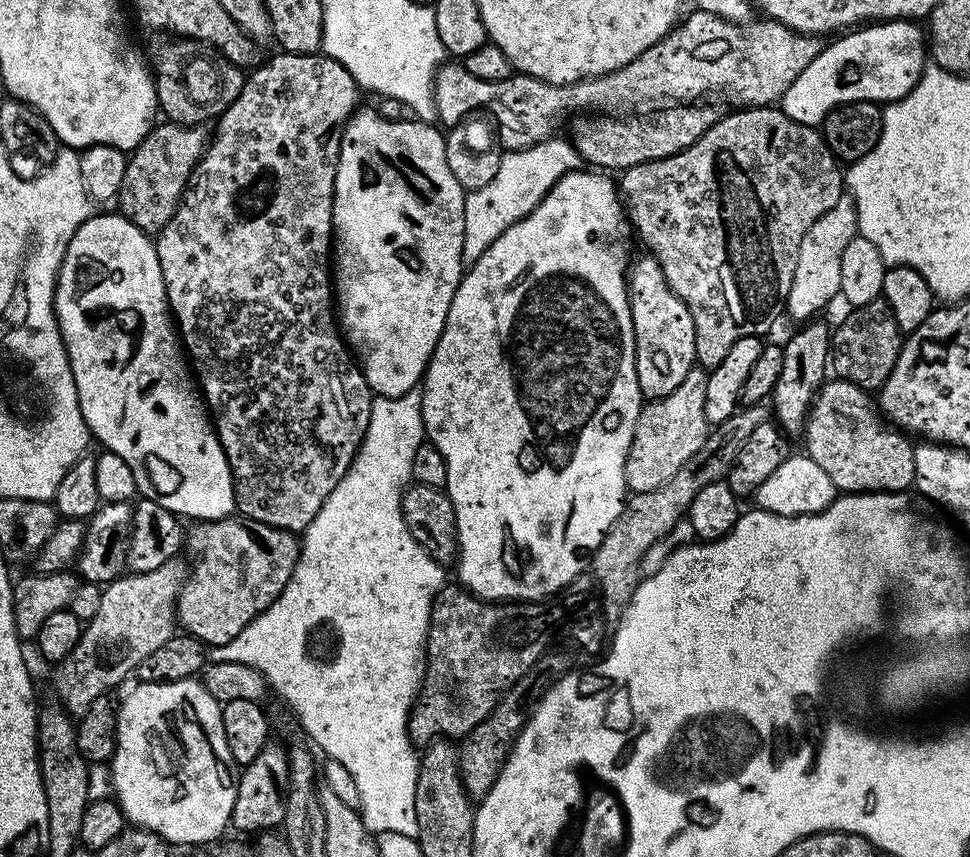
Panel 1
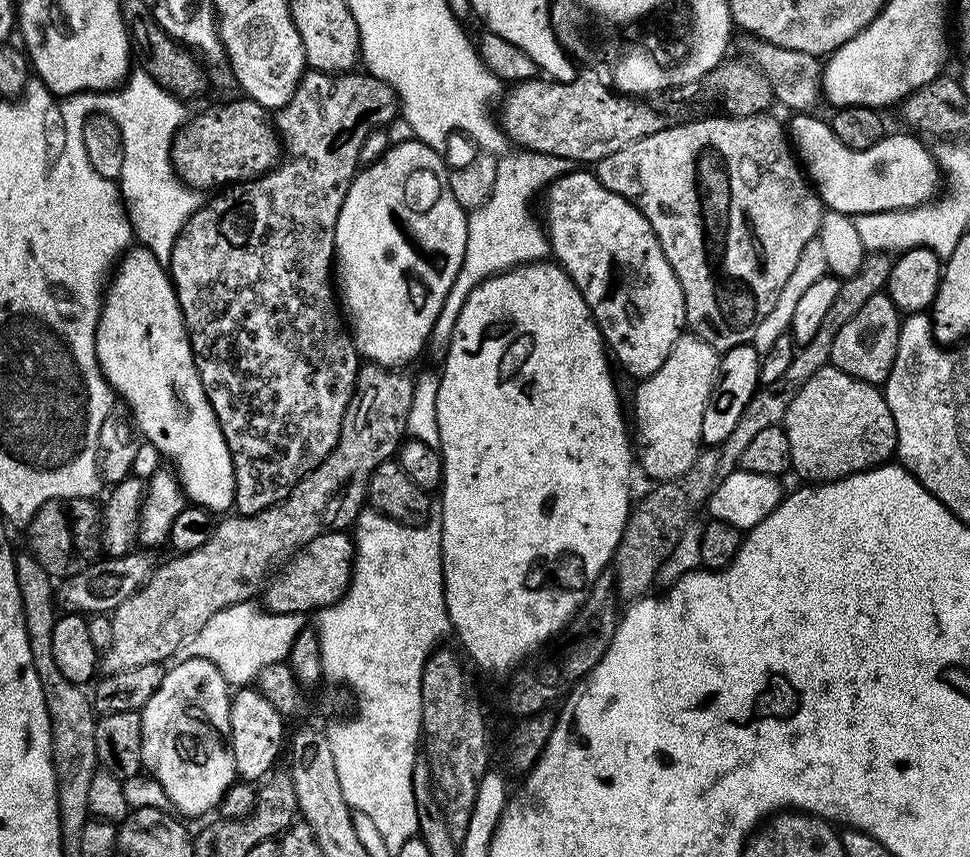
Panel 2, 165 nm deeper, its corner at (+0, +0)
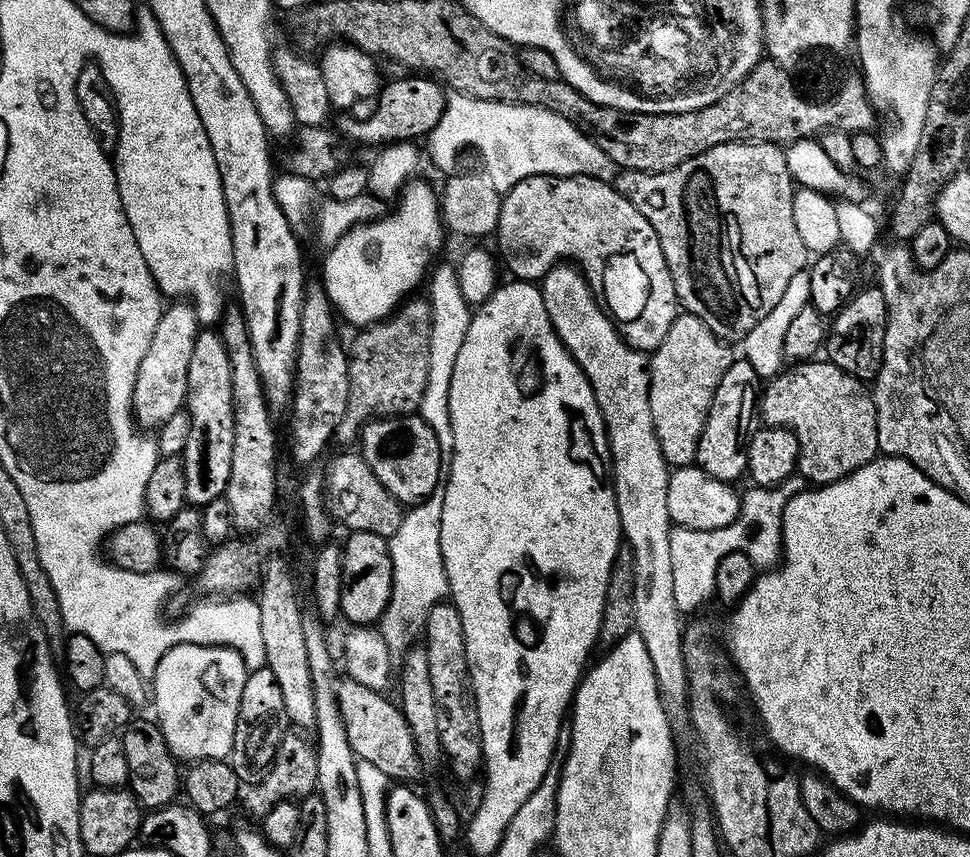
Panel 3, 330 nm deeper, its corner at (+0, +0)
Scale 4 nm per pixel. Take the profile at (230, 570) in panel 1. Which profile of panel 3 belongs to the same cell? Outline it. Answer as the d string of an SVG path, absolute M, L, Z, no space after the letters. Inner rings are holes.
M348 532L346 538L348 541L343 541L342 544L346 587L340 599L340 616L348 619L349 625L352 626L372 626L383 618L392 593L392 563L390 562L388 541L383 536L369 532Z

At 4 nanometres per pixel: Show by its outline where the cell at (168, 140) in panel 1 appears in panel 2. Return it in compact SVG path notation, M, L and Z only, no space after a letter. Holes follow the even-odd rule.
M239 99L208 108L193 120L191 117L174 138L172 169L189 188L220 190L225 186L240 186L264 176L280 163L282 145L269 109L253 100Z

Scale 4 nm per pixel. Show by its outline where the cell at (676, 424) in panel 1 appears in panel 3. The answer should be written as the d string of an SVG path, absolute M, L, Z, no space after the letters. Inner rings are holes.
M677 314L670 326L670 334L651 353L648 366L650 378L650 418L654 420L654 434L658 434L658 446L662 446L662 458L672 468L695 465L698 442L710 414L710 402L714 402L714 390L722 382L722 374L732 365L734 353L725 341L719 340L694 314Z

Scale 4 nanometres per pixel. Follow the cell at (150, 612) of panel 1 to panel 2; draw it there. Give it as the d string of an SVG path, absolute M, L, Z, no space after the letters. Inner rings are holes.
M361 363L360 370L356 373L356 389L342 418L340 441L314 471L306 473L292 487L292 493L285 500L280 500L274 506L253 516L225 515L221 519L225 520L221 524L219 521L213 527L210 542L206 542L206 546L198 546L198 550L173 555L173 560L166 564L161 563L134 595L118 605L110 616L112 641L102 652L102 668L105 673L134 670L134 666L150 666L171 661L171 656L183 644L191 645L195 641L202 626L206 626L206 622L210 622L214 614L235 604L249 603L253 599L252 595L256 591L257 595L265 587L266 581L273 575L271 572L275 564L283 565L289 557L324 532L344 530L355 525L357 516L366 504L368 480L374 474L374 470L382 466L382 462L393 459L399 453L406 436L407 418L415 386L413 377L403 376L402 373L403 371L384 368L380 364Z

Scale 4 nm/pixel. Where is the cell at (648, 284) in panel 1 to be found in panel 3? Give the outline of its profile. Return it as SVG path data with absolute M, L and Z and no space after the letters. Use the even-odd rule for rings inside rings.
M531 176L530 178L522 178L522 182L518 182L514 187L503 193L494 233L495 240L497 246L500 247L499 259L502 264L502 259L504 259L505 266L516 275L513 277L520 282L539 282L544 279L545 274L551 268L561 262L571 262L579 268L583 272L592 293L602 301L602 307L607 312L608 317L612 319L612 325L620 331L622 339L632 348L637 348L645 354L651 354L656 351L656 348L662 342L662 338L666 338L666 334L670 334L670 326L678 314L678 301L674 290L674 278L666 266L666 258L662 254L658 234L654 230L654 226L650 226L650 222L646 222L644 215L609 181L599 180L593 176Z

